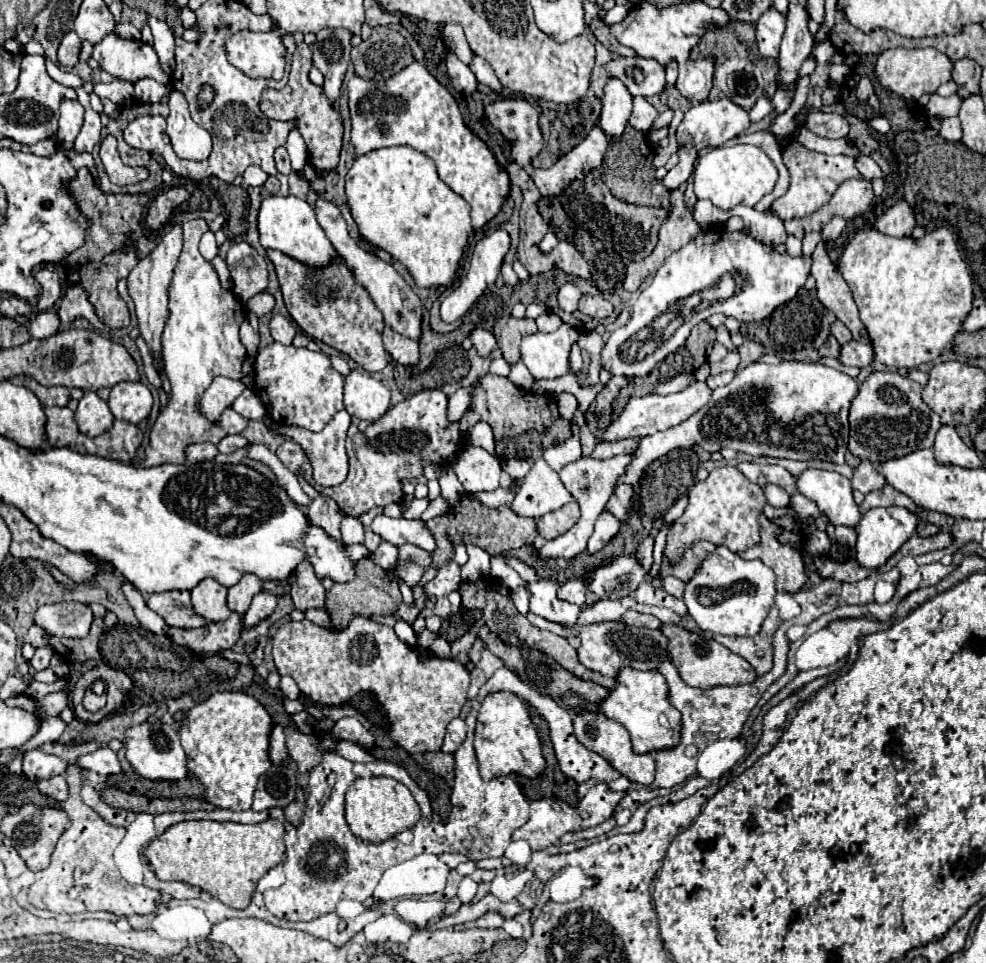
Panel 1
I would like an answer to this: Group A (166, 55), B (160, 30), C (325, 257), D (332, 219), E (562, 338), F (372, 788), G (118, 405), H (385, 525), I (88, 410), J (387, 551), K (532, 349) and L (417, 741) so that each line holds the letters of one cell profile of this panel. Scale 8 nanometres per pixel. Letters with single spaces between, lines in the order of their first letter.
A B
C
D
E K
F
G
H
I
J
L

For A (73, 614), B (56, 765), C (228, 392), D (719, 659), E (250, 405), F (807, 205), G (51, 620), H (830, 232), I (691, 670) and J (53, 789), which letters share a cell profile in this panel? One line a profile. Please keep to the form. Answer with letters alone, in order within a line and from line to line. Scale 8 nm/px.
A G
B
C
D I
E
F
H
J

